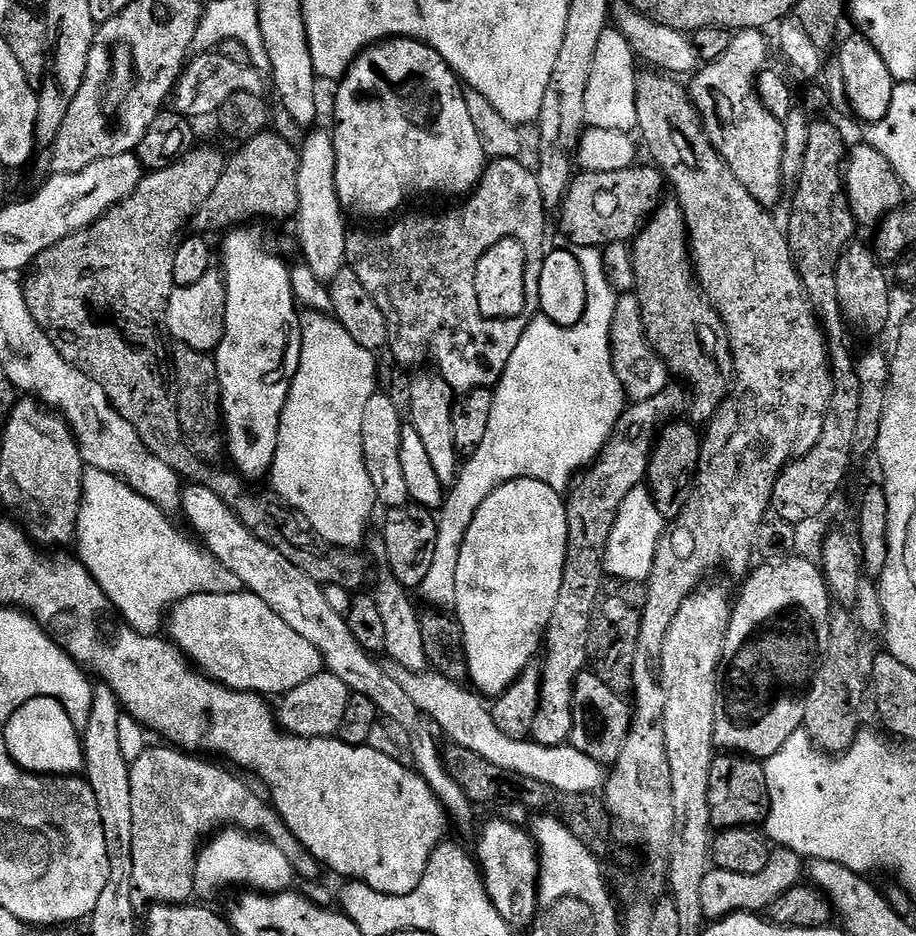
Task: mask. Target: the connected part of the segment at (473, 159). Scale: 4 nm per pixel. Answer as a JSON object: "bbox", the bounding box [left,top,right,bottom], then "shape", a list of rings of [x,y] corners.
{"bbox":[332,38,490,220],"shape":[[[393,38],[370,48],[364,49],[355,60],[348,73],[339,81],[340,89],[336,92],[336,128],[332,132],[332,141],[336,151],[336,189],[340,199],[340,207],[349,217],[361,216],[364,220],[376,220],[379,216],[388,216],[396,212],[411,196],[420,196],[423,192],[441,192],[444,196],[467,197],[475,193],[480,181],[484,179],[484,171],[490,157],[484,150],[484,143],[470,114],[465,96],[466,88],[459,75],[428,44],[415,38]]]}

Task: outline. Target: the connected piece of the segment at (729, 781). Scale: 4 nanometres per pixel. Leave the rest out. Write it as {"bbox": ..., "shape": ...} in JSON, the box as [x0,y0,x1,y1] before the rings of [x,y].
{"bbox":[708,754,772,829],"shape":[[[743,754],[717,755],[712,761],[712,778],[708,784],[710,816],[713,829],[746,828],[763,825],[772,805],[768,779],[761,761]]]}

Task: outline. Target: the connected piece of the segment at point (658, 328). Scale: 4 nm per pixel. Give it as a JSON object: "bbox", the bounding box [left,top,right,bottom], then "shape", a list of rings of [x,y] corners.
{"bbox":[631,203,734,426],"shape":[[[663,203],[656,210],[631,245],[634,284],[640,287],[638,298],[644,311],[644,328],[648,331],[648,339],[663,357],[669,373],[676,375],[677,372],[681,376],[677,377],[690,385],[694,399],[690,406],[691,423],[704,426],[715,418],[716,411],[728,399],[734,387],[723,376],[723,371],[726,372],[728,368],[728,346],[723,340],[726,327],[700,287],[692,262],[684,214],[675,203],[668,203]]]}

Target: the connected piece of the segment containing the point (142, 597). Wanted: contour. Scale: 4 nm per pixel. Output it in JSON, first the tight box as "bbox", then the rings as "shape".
{"bbox":[78,468,245,636],"shape":[[[88,468],[85,471],[84,500],[80,503],[78,559],[81,564],[88,567],[89,574],[98,582],[100,589],[107,594],[108,601],[120,613],[124,623],[144,636],[156,636],[159,633],[160,623],[163,620],[165,623],[166,609],[179,604],[188,596],[197,596],[203,592],[234,594],[245,591],[242,578],[234,574],[234,570],[228,570],[187,531],[186,533],[179,532],[168,516],[171,515],[156,501],[148,500],[141,492],[133,490],[127,481],[114,473],[103,472],[97,468]]]}

